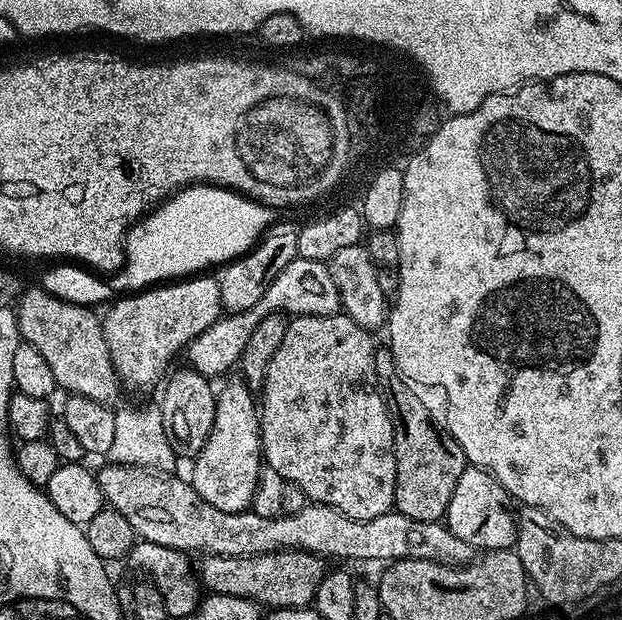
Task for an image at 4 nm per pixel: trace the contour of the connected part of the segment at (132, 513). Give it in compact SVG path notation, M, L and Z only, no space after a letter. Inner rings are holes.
M107 462L105 466L96 471L103 500L128 517L128 525L132 525L139 540L164 545L173 551L202 551L206 555L244 559L247 555L300 550L327 560L427 559L433 563L448 563L451 567L473 563L476 559L476 549L468 545L468 541L460 541L460 537L456 537L445 522L416 521L412 517L404 517L397 509L371 519L353 519L335 507L312 502L307 502L300 513L279 514L274 519L257 516L251 509L224 513L208 505L192 483L185 478L177 479L177 474L161 474L142 466L112 462Z

